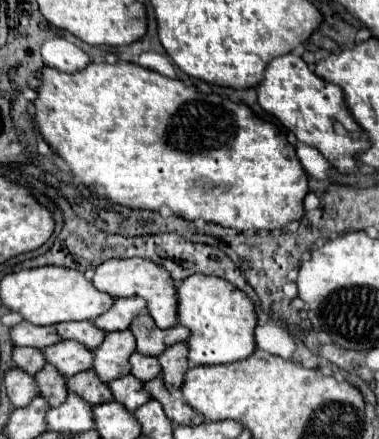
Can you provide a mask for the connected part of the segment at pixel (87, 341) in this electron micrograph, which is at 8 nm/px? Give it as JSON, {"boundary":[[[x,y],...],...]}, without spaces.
{"boundary":[[[85,320],[83,322],[61,322],[55,328],[61,340],[75,340],[83,344],[87,350],[95,350],[105,336],[101,330],[95,330],[95,326],[91,326],[91,322],[85,322]]]}

